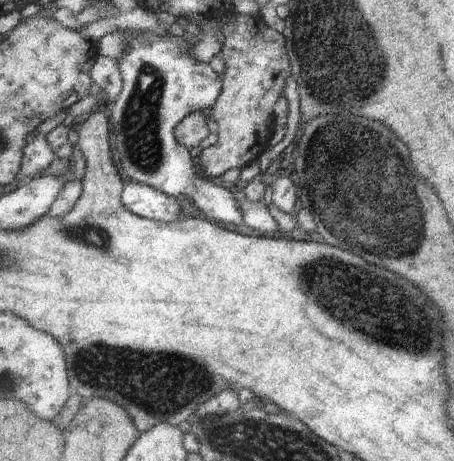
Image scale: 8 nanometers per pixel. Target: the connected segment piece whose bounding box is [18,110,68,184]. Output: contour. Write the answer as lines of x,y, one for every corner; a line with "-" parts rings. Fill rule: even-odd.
67,110
59,112
36,129
35,140
26,147
23,166
18,176
24,184
35,179
35,176
42,177
45,170
56,160
57,155
51,144
47,142
47,136
63,124
67,115

